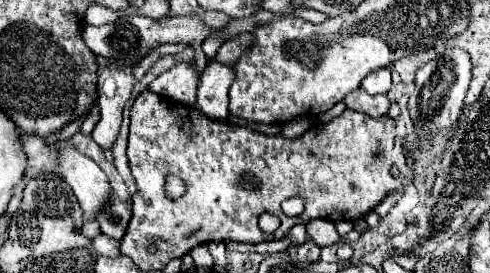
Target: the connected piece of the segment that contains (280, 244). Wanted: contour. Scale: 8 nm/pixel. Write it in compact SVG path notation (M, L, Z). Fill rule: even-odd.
M285 238L273 240L273 242L259 242L259 244L239 244L239 242L225 242L227 250L233 252L259 252L259 254L277 254L285 252L289 248L289 242Z

